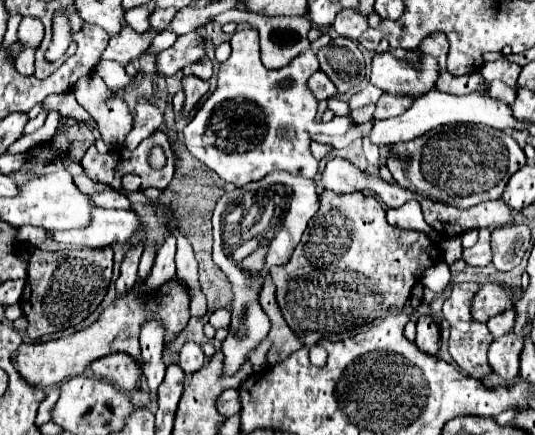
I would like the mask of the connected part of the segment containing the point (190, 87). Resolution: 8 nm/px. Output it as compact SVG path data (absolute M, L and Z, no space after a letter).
M185 75L183 77L183 91L185 91L185 107L183 107L183 111L189 113L197 105L197 101L209 91L209 83L195 77L195 75Z

